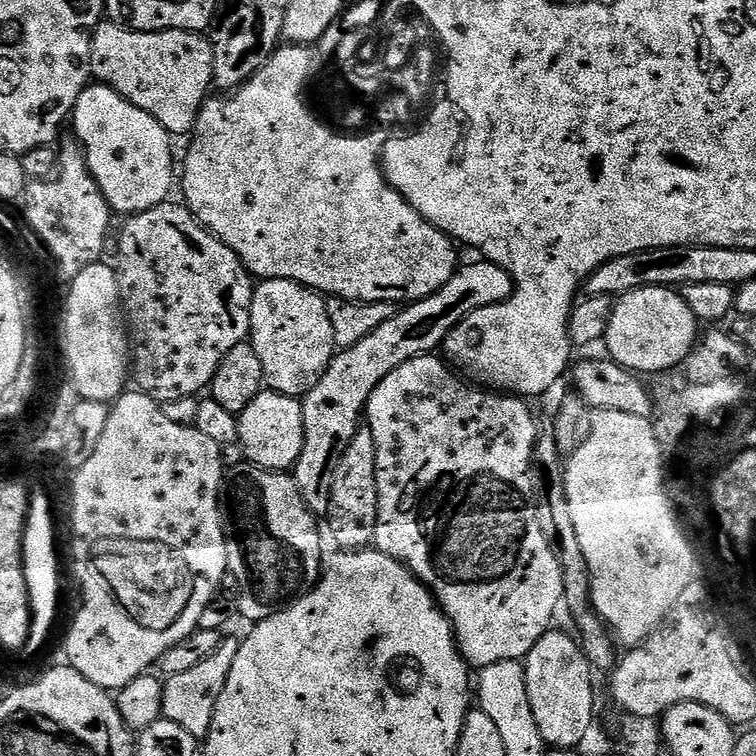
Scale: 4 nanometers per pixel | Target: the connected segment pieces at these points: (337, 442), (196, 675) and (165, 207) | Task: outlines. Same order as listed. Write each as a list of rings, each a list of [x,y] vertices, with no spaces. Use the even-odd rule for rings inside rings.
[[[476,258],[473,264],[468,264],[465,268],[464,265],[457,267],[456,273],[450,278],[450,282],[446,282],[446,286],[442,286],[442,290],[430,294],[430,298],[411,301],[407,306],[401,307],[396,316],[390,318],[390,322],[382,322],[382,326],[378,326],[378,330],[366,334],[366,338],[362,338],[362,342],[354,342],[354,346],[341,348],[333,355],[322,378],[302,400],[304,405],[304,445],[294,469],[294,479],[300,496],[312,511],[313,516],[324,518],[328,515],[332,471],[338,458],[342,458],[346,446],[350,446],[350,438],[354,438],[357,428],[361,427],[362,417],[368,407],[368,399],[378,386],[378,382],[382,382],[382,378],[386,378],[386,374],[390,374],[390,370],[398,370],[398,366],[402,366],[414,358],[433,355],[443,345],[450,330],[454,330],[454,326],[458,326],[470,314],[474,314],[474,310],[501,304],[503,300],[510,298],[512,290],[510,274],[506,274],[506,270],[502,270],[502,266],[483,258]]]
[[[221,639],[218,650],[206,658],[206,662],[198,662],[191,670],[182,674],[174,674],[164,680],[162,694],[163,719],[174,722],[186,730],[186,734],[197,738],[208,735],[210,722],[214,722],[214,706],[218,706],[218,697],[226,687],[226,678],[230,678],[230,669],[234,666],[234,658],[240,649],[240,640]]]
[[[165,202],[154,206],[145,212],[137,212],[135,216],[127,217],[123,221],[124,229],[120,232],[120,245],[116,248],[116,281],[120,291],[120,306],[122,315],[126,321],[126,331],[130,345],[130,372],[134,377],[134,384],[144,395],[155,400],[157,404],[163,405],[174,402],[176,399],[199,397],[200,391],[211,385],[218,366],[222,366],[222,358],[234,350],[234,346],[245,343],[249,339],[252,327],[250,326],[250,306],[252,305],[252,290],[254,287],[253,277],[250,275],[243,262],[216,236],[212,235],[203,224],[196,221],[195,214],[183,203]]]

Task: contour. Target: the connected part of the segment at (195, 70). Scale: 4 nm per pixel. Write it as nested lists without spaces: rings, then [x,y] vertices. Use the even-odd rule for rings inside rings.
[[[123,23],[100,24],[90,32],[92,76],[146,110],[173,137],[187,137],[196,127],[200,107],[213,91],[212,41],[199,32],[136,32]]]

